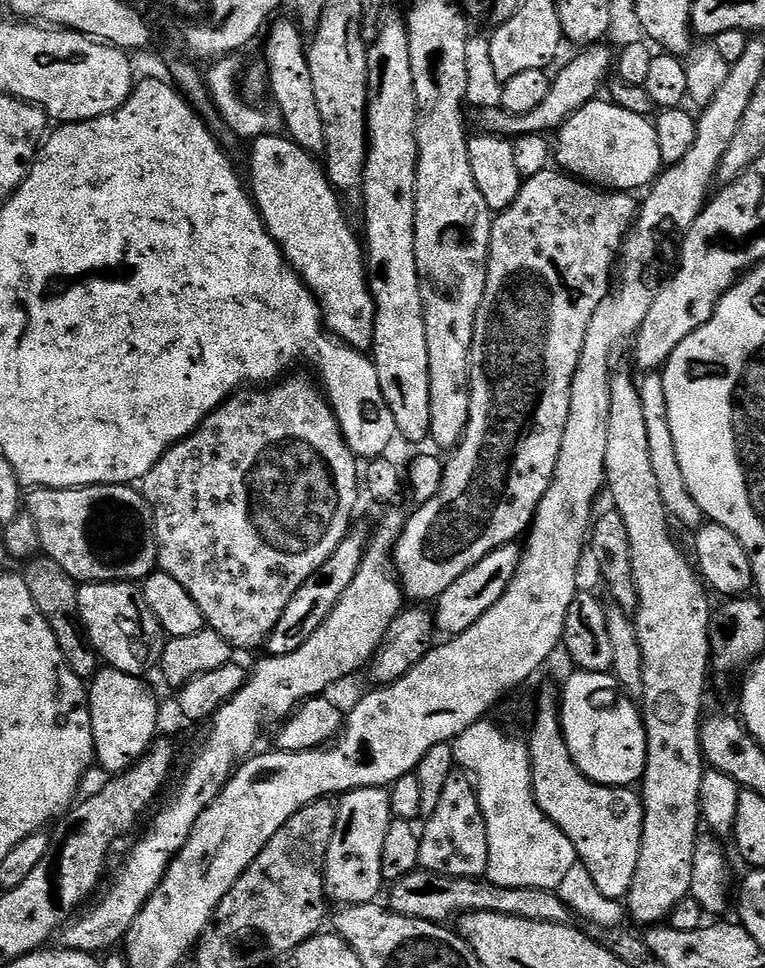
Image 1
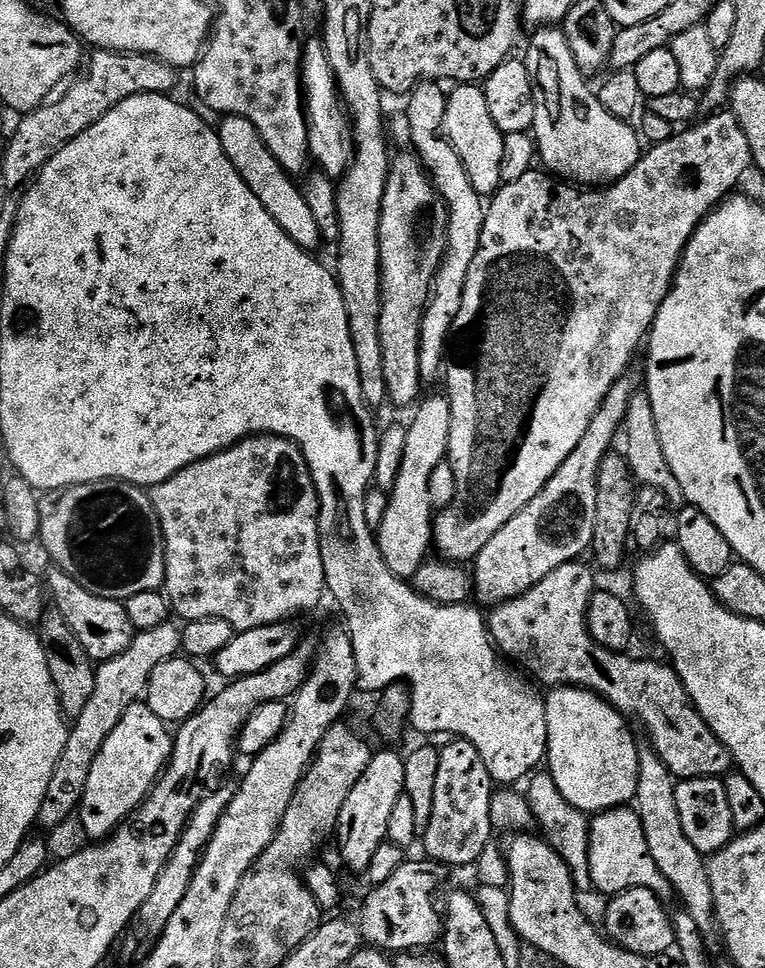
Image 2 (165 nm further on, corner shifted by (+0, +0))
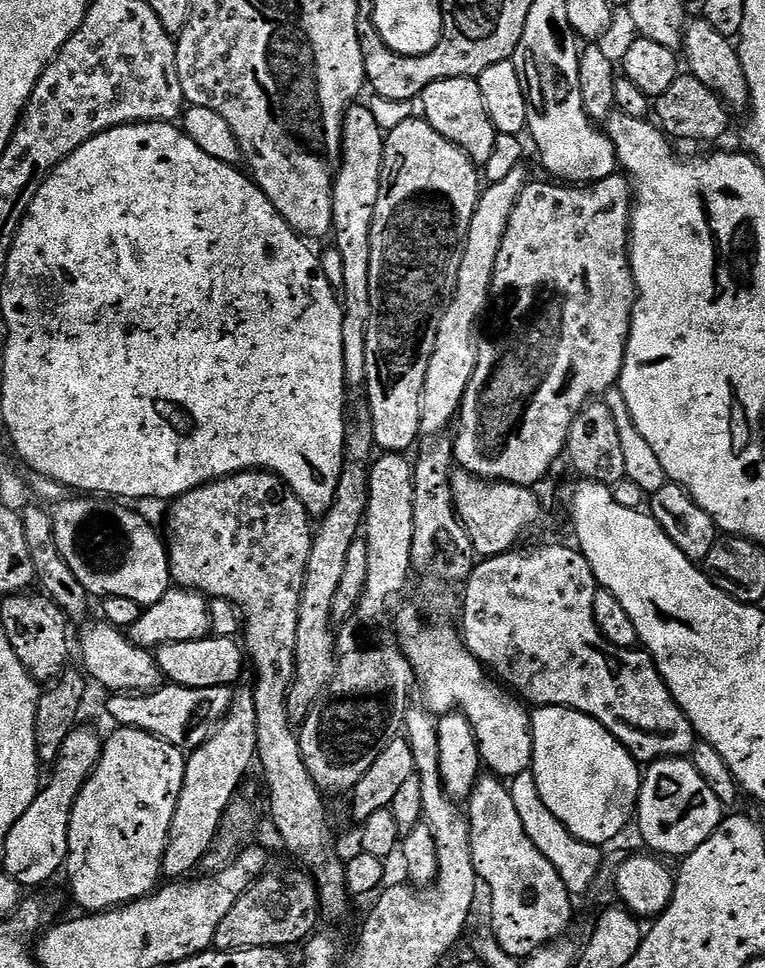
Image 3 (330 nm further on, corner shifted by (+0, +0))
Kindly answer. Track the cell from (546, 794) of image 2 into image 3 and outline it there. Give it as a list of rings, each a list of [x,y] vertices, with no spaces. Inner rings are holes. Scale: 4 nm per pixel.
[[[530,770],[513,777],[509,790],[526,834],[536,848],[553,863],[554,868],[558,870],[558,874],[566,883],[568,892],[574,898],[580,898],[580,895],[586,893],[595,884],[600,874],[603,849],[597,844],[584,844],[570,834],[565,824],[559,822],[542,801],[541,795],[538,794],[537,780]]]

